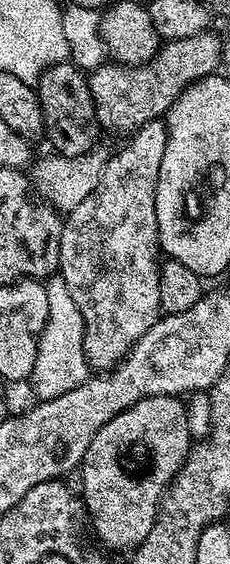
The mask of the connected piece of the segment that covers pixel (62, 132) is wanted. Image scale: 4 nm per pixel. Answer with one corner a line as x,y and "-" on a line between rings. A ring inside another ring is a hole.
72,62
56,64
42,73
35,87
43,110
44,135
53,143
52,151
58,156
82,156
90,152
98,143
99,125
86,73

